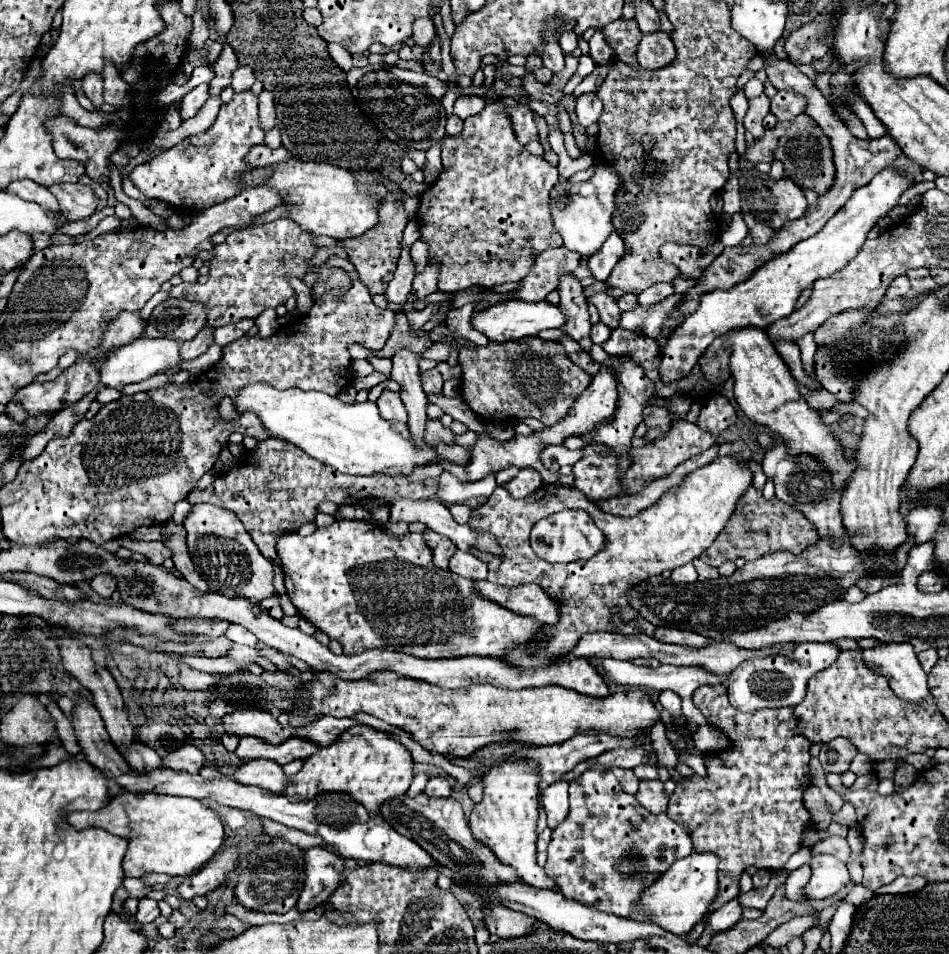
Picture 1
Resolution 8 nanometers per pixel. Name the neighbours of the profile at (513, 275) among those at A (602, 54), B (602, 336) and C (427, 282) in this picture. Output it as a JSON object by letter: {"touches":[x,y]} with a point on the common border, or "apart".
{"A":"apart","B":"apart","C":{"touches":[439,270]}}

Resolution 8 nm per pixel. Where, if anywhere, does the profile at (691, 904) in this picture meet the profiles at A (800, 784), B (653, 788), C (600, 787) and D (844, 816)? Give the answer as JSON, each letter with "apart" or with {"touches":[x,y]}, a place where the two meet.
{"A":{"touches":[717,873]},"B":"apart","C":{"touches":[655,882]},"D":"apart"}

